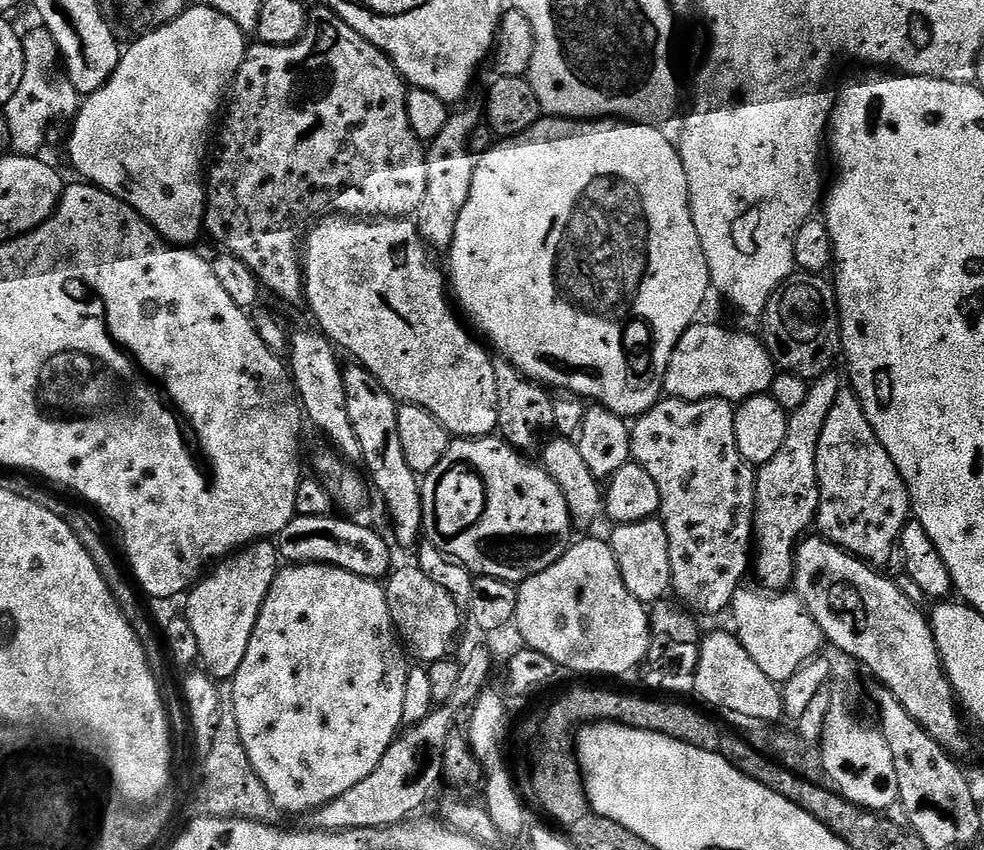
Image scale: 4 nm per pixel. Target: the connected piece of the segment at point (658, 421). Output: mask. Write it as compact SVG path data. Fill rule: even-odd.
M706 398L705 400L661 399L642 416L635 417L632 429L632 460L650 470L650 478L654 478L660 495L659 519L666 530L666 538L670 542L670 570L672 571L672 587L675 599L693 613L704 616L716 616L727 609L735 598L735 592L745 583L744 575L750 572L750 557L754 552L753 524L755 522L755 486L757 469L742 458L738 450L738 442L734 438L734 418L736 408L731 400Z

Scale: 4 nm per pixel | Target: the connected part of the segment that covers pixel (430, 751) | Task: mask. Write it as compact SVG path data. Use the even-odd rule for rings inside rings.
M482 646L472 649L454 682L448 702L442 707L435 707L420 723L403 729L387 748L379 766L370 777L348 790L346 794L313 811L308 818L309 825L320 831L386 828L401 824L415 815L414 812L427 802L440 776L443 777L444 751L448 737L455 729L454 722L460 712L469 709L485 691L491 670L491 652Z

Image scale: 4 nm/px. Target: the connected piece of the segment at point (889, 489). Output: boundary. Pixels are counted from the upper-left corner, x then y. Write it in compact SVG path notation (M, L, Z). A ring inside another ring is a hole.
M841 387L838 398L834 398L834 406L826 418L826 426L822 426L822 438L818 438L816 465L820 501L814 524L819 535L872 566L886 563L897 551L902 530L912 516L912 499L902 474L898 474L898 466L894 466L882 442L878 442L878 434L874 434L866 418L866 410L862 410L862 402L851 387Z

